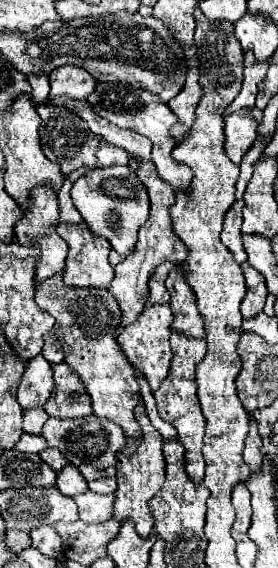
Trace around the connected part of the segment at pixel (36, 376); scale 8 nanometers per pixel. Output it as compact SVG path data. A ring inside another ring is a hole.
M43 355L29 359L25 373L21 377L21 385L17 389L17 401L23 409L43 407L53 389L53 373L49 361Z

